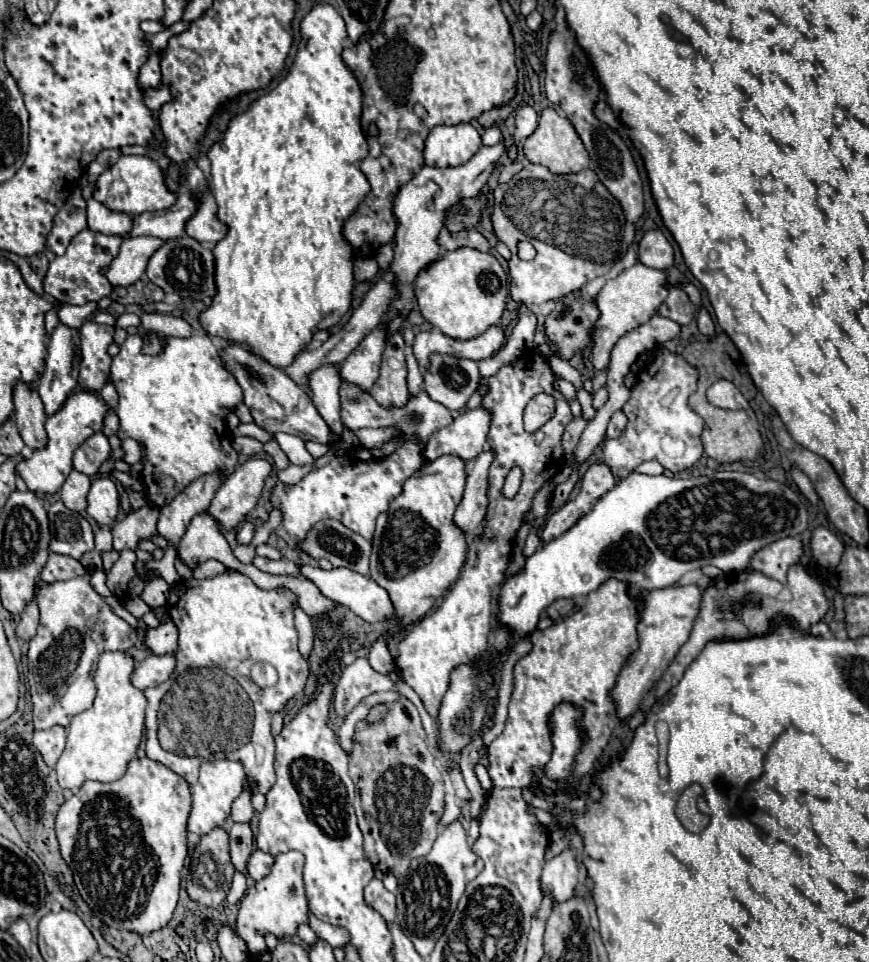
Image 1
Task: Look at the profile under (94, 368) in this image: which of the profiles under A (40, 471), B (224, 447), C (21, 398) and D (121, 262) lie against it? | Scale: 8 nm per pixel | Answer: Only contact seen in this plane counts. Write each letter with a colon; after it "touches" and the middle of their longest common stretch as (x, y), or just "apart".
A: touches (88, 389)
B: touches (110, 367)
C: apart
D: apart

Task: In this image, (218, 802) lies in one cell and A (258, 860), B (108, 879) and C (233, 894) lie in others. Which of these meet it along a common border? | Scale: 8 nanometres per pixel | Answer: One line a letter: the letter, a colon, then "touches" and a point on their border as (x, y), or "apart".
A: apart
B: touches (190, 807)
C: apart

